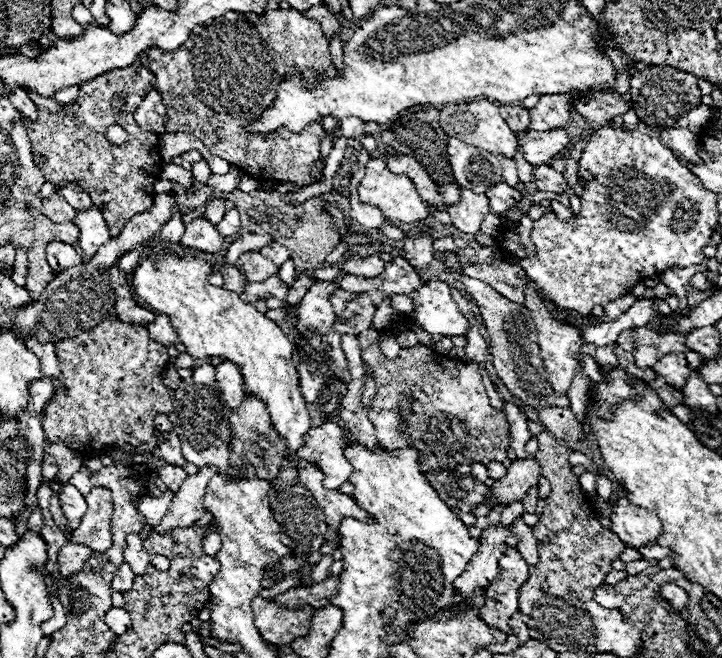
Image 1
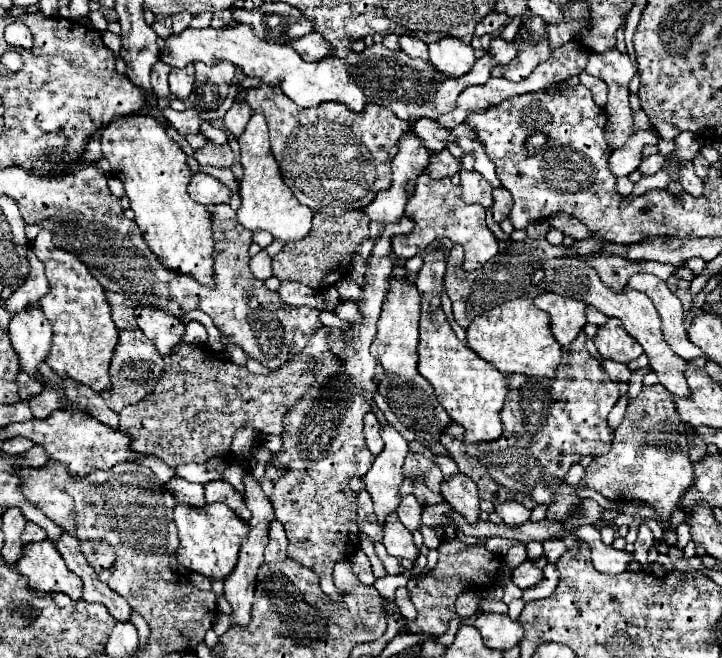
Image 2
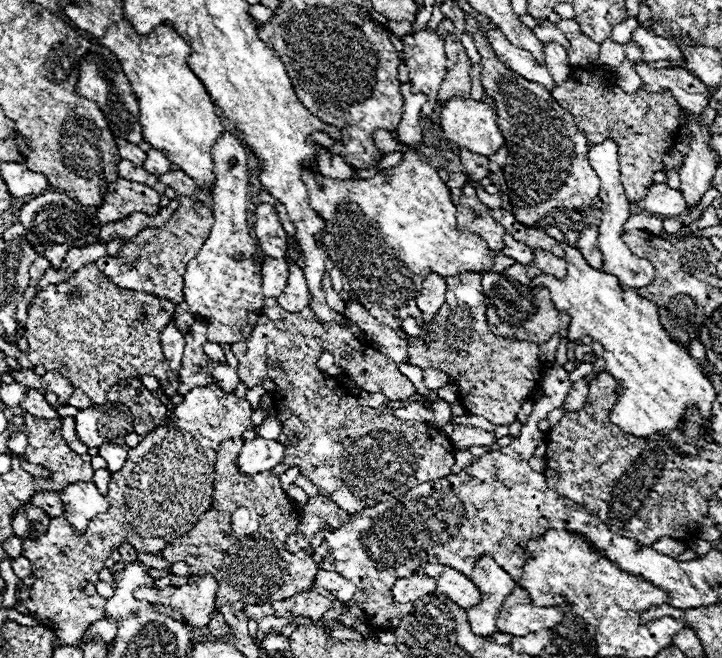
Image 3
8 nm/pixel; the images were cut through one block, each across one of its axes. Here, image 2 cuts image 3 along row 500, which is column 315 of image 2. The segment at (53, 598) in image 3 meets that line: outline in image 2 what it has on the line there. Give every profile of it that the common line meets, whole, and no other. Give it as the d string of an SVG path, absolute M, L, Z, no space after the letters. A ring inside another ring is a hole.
M268 84L250 88L246 102L254 112L266 116L272 154L280 164L282 178L298 202L310 210L332 216L362 210L378 192L390 188L392 170L388 150L410 128L392 110L368 104L364 112L352 112L340 102L324 102L314 110L306 110L292 104L284 92Z

